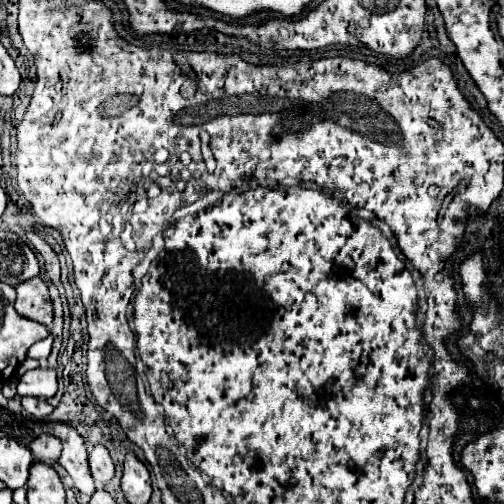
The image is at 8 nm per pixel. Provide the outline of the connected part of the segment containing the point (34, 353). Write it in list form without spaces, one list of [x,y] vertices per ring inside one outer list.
[[[50,334],[44,342],[36,342],[30,350],[28,350],[28,358],[38,358],[40,362],[44,362],[52,350],[52,342],[54,342],[54,336]]]

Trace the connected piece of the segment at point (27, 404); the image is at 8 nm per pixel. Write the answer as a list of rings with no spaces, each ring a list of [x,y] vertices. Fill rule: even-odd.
[[[22,398],[22,406],[26,412],[30,412],[38,420],[44,420],[54,410],[46,400],[38,400],[38,398]]]

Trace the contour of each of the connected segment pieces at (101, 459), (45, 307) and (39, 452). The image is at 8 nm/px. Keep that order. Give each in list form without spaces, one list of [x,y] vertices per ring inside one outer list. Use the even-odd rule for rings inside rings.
[[[100,444],[94,446],[94,450],[90,452],[88,460],[90,460],[92,478],[98,484],[98,488],[108,484],[112,480],[112,476],[114,476],[114,462],[112,462],[108,450],[104,446],[100,446]]]
[[[32,278],[26,280],[24,284],[16,286],[16,312],[28,320],[40,322],[44,326],[52,324],[52,302],[50,302],[50,294],[48,294],[48,286],[42,282],[42,278]]]
[[[52,434],[38,436],[30,444],[30,452],[34,454],[36,460],[46,462],[46,464],[54,464],[60,456],[60,440],[56,440],[56,436],[52,436]]]

